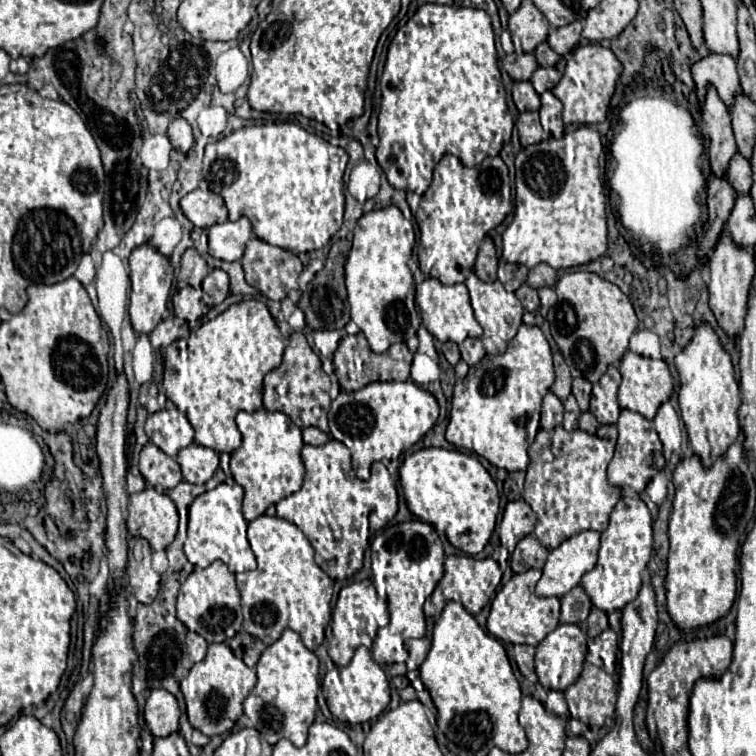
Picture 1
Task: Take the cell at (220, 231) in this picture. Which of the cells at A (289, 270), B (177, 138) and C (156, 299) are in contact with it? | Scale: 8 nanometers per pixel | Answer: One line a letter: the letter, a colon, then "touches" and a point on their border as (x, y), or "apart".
A: touches (245, 246)
B: apart
C: apart

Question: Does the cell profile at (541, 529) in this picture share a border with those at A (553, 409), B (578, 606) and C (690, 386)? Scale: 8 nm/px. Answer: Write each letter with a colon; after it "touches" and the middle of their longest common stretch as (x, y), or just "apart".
A: touches (551, 428)
B: apart
C: apart

